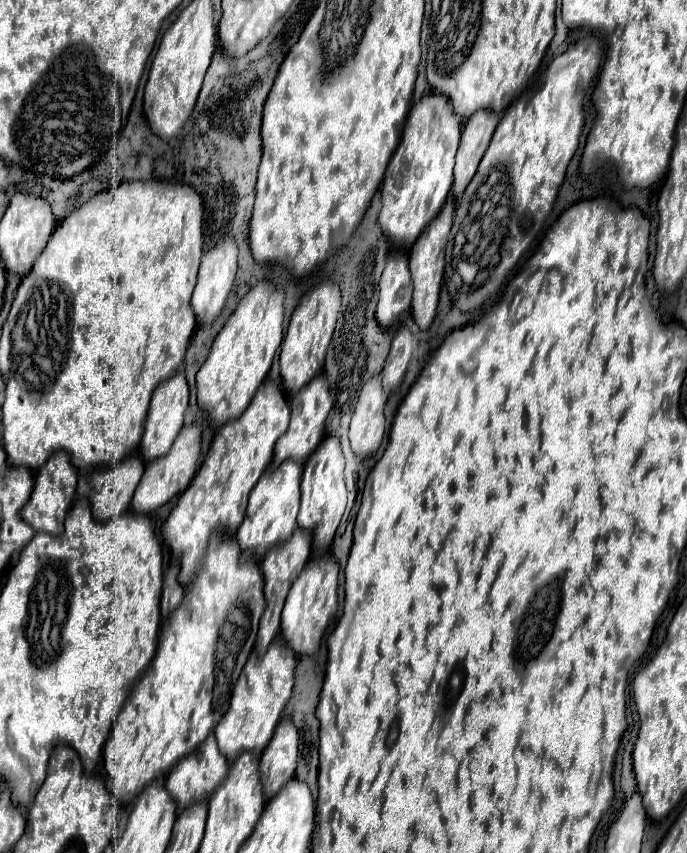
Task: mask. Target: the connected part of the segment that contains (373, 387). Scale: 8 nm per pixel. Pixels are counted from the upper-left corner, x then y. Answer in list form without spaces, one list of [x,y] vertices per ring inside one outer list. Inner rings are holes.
[[[376,374],[372,380],[368,380],[362,386],[362,392],[358,396],[352,422],[350,422],[350,444],[356,456],[368,458],[372,456],[384,438],[384,404],[386,394],[380,384],[380,376]]]

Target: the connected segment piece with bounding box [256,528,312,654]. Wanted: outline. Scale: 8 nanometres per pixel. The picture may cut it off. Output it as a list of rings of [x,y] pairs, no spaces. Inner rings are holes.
[[[298,528],[296,534],[272,548],[266,558],[262,560],[260,568],[262,568],[262,574],[264,574],[264,596],[266,596],[266,610],[262,614],[262,620],[260,620],[260,630],[258,630],[258,638],[256,638],[256,650],[260,650],[260,654],[264,654],[264,650],[268,650],[272,638],[278,636],[278,630],[280,630],[280,614],[282,614],[282,606],[284,606],[284,600],[288,596],[288,590],[292,588],[294,580],[300,576],[304,564],[308,562],[308,556],[310,556],[310,544],[312,544],[312,536],[308,530],[302,530]]]

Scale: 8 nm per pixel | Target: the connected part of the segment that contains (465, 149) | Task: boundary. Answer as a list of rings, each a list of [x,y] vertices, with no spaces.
[[[478,110],[464,124],[460,148],[456,154],[456,168],[454,168],[452,192],[456,196],[464,194],[466,186],[474,178],[478,164],[480,164],[480,160],[490,144],[490,138],[492,138],[496,126],[498,126],[498,118],[496,118],[496,114],[492,114],[488,110]]]

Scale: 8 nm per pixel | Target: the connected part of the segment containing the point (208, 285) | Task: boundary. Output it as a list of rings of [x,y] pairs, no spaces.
[[[232,236],[224,238],[222,242],[218,242],[214,246],[214,250],[208,250],[202,256],[202,264],[200,264],[200,272],[198,272],[198,284],[196,284],[194,294],[192,294],[192,310],[196,314],[198,326],[212,324],[218,318],[218,314],[222,312],[222,308],[228,300],[228,294],[232,290],[234,278],[236,278],[236,270],[238,270],[236,256],[238,256],[238,248],[236,248],[236,242]]]

